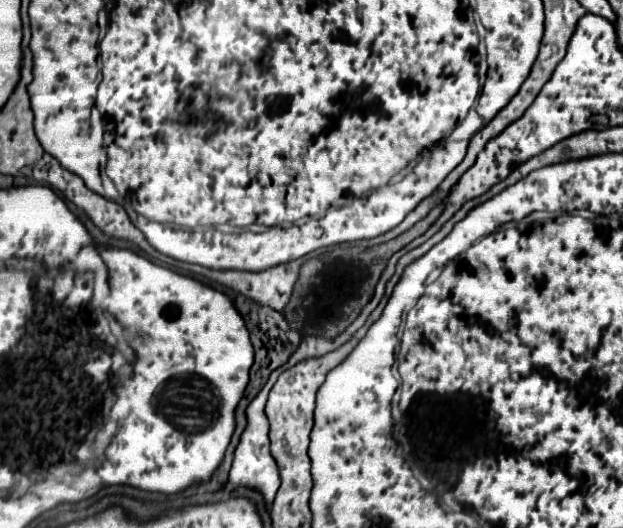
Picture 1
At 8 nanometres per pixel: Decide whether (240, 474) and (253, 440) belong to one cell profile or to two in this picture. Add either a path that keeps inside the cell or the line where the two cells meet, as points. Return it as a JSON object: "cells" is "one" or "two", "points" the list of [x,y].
{"cells":"one","points":[[245,445],[249,435]]}

